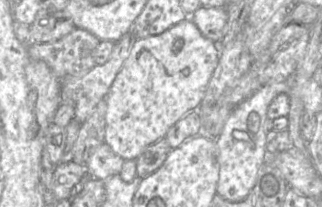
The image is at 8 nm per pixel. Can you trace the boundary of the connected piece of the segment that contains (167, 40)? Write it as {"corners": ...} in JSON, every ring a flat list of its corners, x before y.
{"corners":[[188,16,185,20,175,24,161,34,149,36,141,39,134,39,130,53,125,60,120,71,116,75,112,86,106,95,106,126,105,126,105,143,110,146,115,154,124,160,136,160,144,150,150,145,164,138,170,129,177,121,184,117,187,113,197,111,198,107,205,96,205,92,213,72,218,64,220,53,217,50,215,43,206,38]]}

